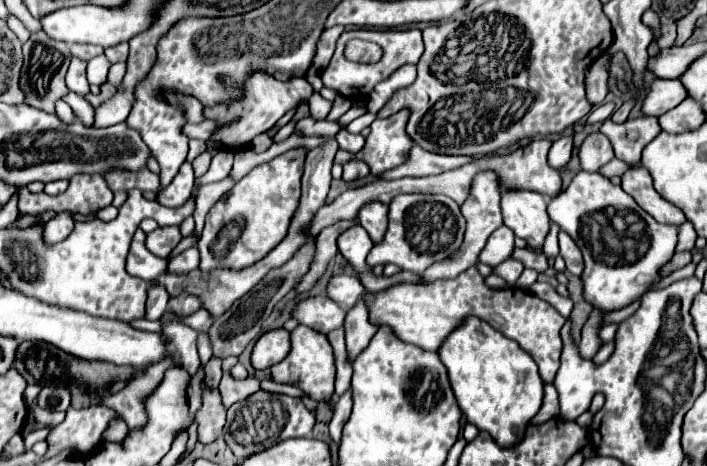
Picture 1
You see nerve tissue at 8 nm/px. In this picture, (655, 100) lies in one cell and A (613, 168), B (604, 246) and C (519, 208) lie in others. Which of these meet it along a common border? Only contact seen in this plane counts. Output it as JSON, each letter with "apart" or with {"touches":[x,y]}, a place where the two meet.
{"A":"apart","B":"apart","C":"apart"}

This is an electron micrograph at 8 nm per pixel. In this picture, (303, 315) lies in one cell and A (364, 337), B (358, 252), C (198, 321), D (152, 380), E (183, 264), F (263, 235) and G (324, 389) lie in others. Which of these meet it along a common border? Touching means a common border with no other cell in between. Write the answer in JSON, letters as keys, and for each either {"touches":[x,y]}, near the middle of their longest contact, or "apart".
{"A":{"touches":[344,318]},"B":"apart","C":"apart","D":"apart","E":"apart","F":"apart","G":{"touches":[313,328]}}

